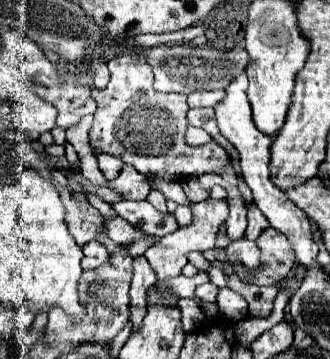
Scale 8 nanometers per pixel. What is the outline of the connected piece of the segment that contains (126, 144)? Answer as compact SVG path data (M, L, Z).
M121 54L109 62L111 80L105 90L93 90L97 112L89 142L95 150L109 152L123 158L143 176L165 178L183 182L189 176L201 176L211 170L227 166L227 152L211 140L203 146L189 146L185 142L187 122L187 96L185 94L161 94L153 90L153 70L139 54Z

